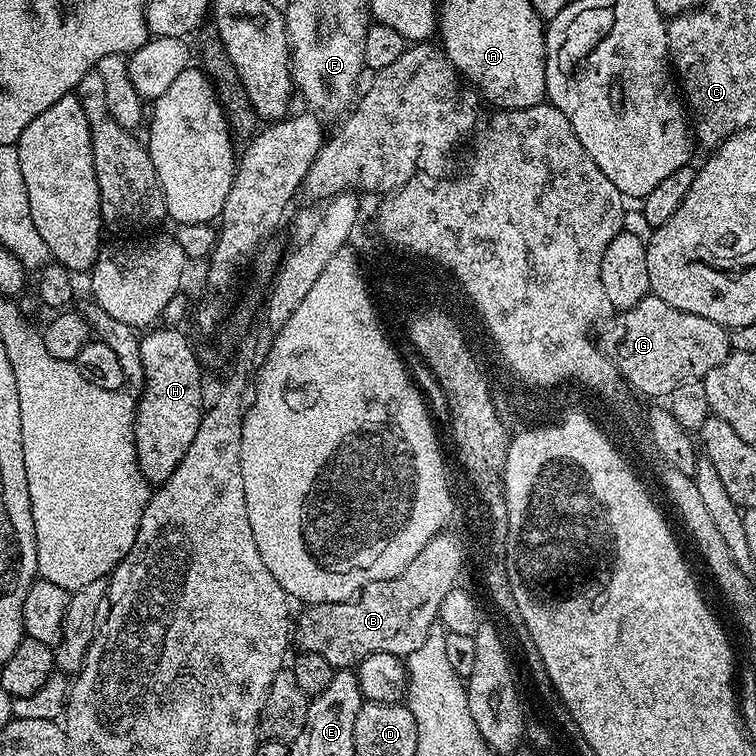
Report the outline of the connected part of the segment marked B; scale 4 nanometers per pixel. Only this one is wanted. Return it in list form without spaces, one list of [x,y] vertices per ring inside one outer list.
[[[451,537],[430,538],[426,546],[402,574],[382,582],[370,582],[365,588],[360,589],[358,595],[351,600],[343,600],[337,604],[314,604],[305,607],[300,621],[294,624],[294,640],[300,643],[299,647],[306,652],[322,654],[326,662],[330,662],[333,670],[348,670],[366,659],[370,654],[394,654],[407,658],[419,650],[422,642],[426,642],[426,634],[437,627],[442,598],[450,594],[449,585],[460,562],[460,547]]]

